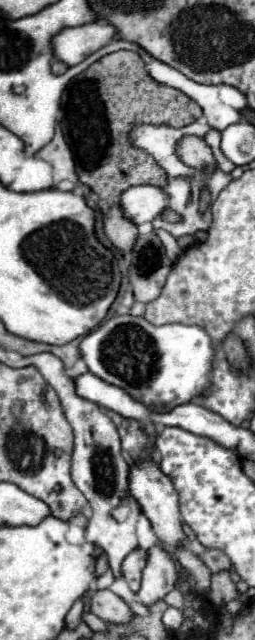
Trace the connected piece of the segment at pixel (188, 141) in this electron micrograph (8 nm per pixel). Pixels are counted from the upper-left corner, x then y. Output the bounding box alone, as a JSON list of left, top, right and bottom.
[178,136,216,172]

